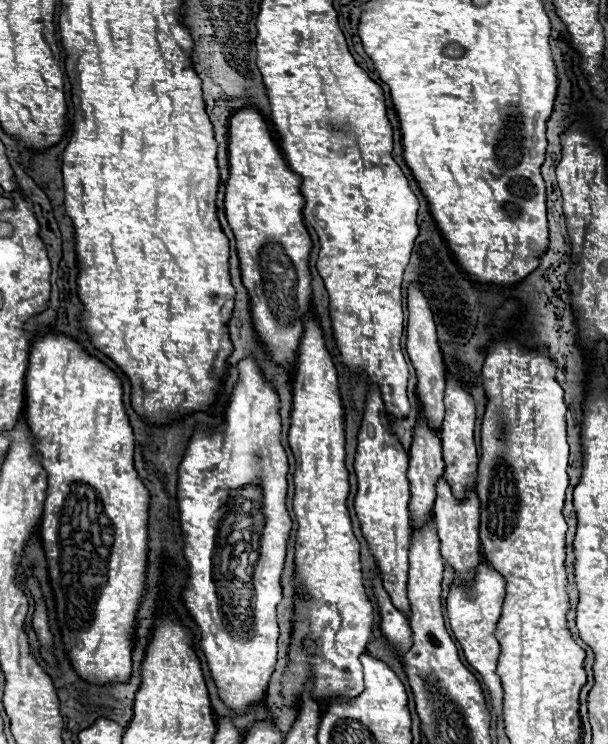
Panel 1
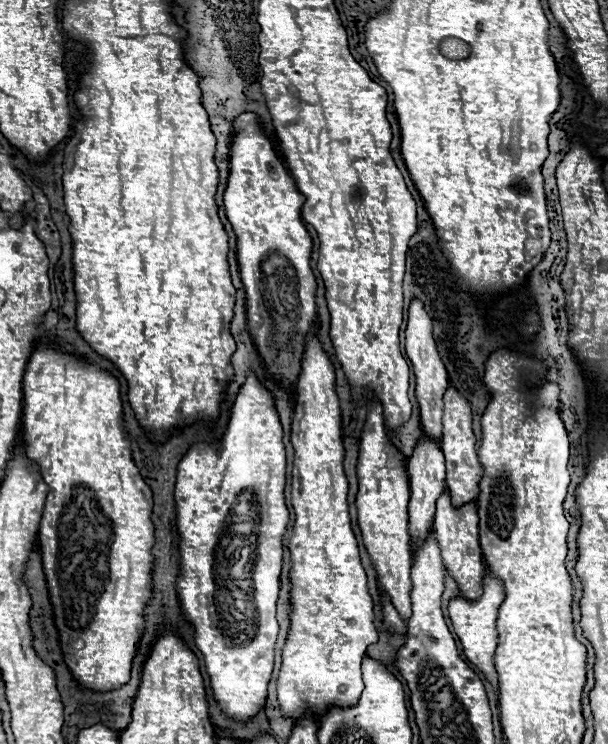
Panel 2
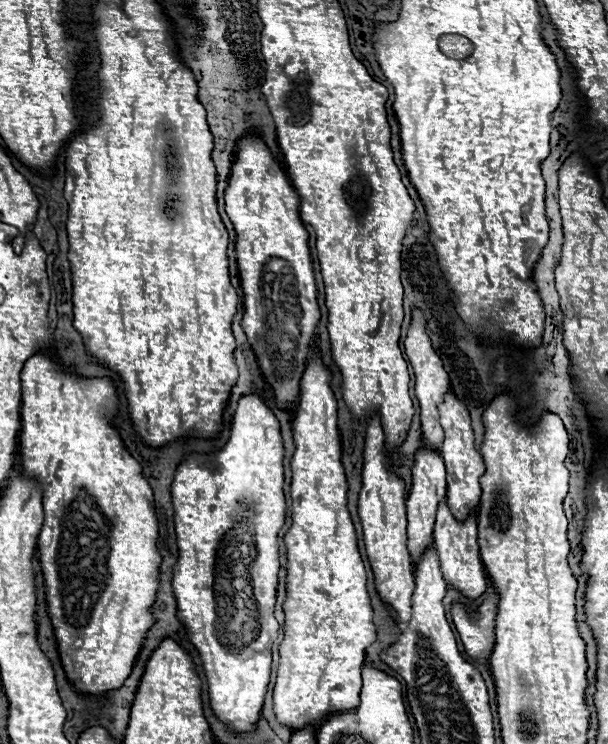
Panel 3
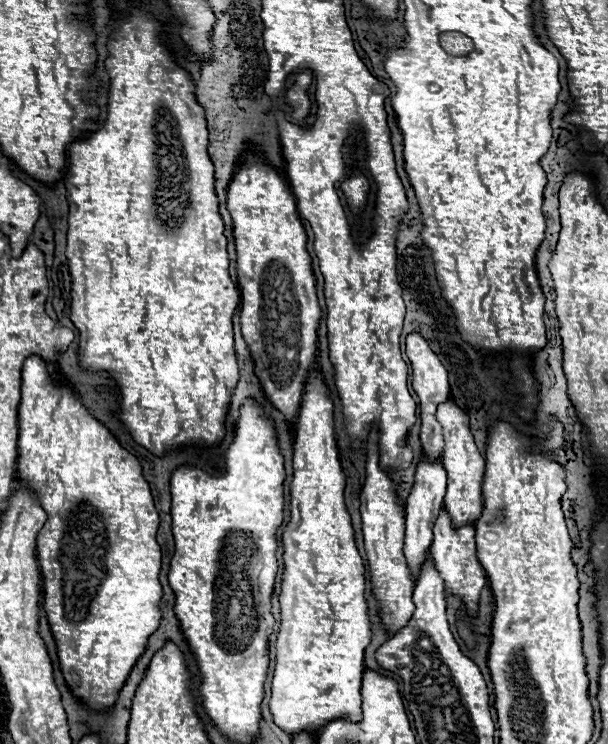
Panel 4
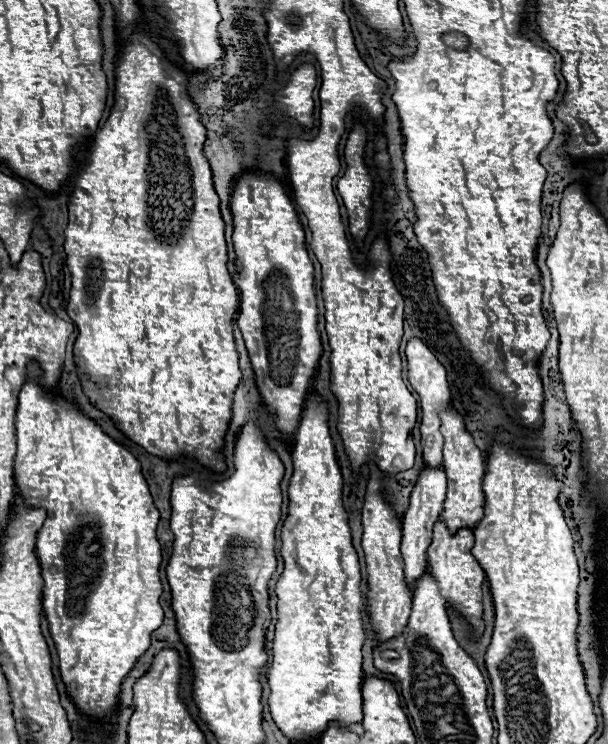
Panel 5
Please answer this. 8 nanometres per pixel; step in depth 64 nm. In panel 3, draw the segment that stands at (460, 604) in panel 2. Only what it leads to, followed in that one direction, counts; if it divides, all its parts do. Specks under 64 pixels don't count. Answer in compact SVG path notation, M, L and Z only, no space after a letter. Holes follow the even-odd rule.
M488 584L486 600L480 604L478 610L468 612L462 604L452 606L452 620L468 656L484 664L488 664L488 654L492 654L494 648L496 606L498 606L498 594L492 584ZM476 612L480 614L480 618L474 618Z

